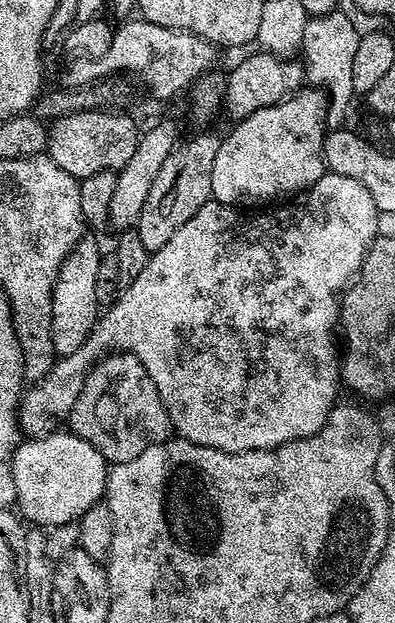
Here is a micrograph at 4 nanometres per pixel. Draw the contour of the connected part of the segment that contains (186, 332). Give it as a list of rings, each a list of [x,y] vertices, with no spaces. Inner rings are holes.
[[[328,171],[319,179],[316,184],[312,184],[310,188],[306,189],[304,198],[300,204],[295,204],[292,208],[279,208],[276,212],[271,212],[268,216],[246,216],[243,212],[238,212],[238,207],[230,204],[220,204],[218,202],[208,202],[205,206],[201,206],[201,210],[197,210],[197,214],[193,214],[193,218],[189,218],[189,222],[185,222],[185,226],[181,226],[181,230],[177,230],[177,234],[173,234],[173,238],[169,238],[169,242],[165,242],[165,246],[161,246],[161,250],[150,253],[147,257],[147,265],[145,270],[141,270],[141,274],[137,274],[137,278],[127,288],[120,291],[116,301],[110,308],[106,309],[95,322],[95,328],[89,334],[89,338],[85,338],[85,342],[81,346],[77,346],[77,350],[73,350],[73,354],[68,356],[58,357],[55,365],[49,370],[49,374],[45,374],[45,378],[38,382],[32,383],[30,387],[22,393],[21,403],[18,410],[19,423],[22,431],[28,437],[34,438],[37,436],[45,436],[49,432],[56,431],[60,427],[59,419],[70,417],[73,410],[73,402],[77,402],[77,394],[81,394],[81,386],[85,384],[85,378],[90,372],[92,366],[99,363],[104,356],[114,354],[117,352],[128,352],[133,354],[141,362],[141,366],[145,366],[145,370],[149,374],[149,378],[153,378],[153,386],[157,386],[157,394],[161,394],[161,402],[165,406],[165,410],[171,419],[171,427],[182,439],[192,440],[195,444],[201,446],[209,446],[210,448],[217,448],[220,452],[256,452],[262,448],[276,448],[285,442],[293,442],[301,438],[309,438],[327,425],[327,418],[331,414],[332,408],[336,407],[337,399],[335,395],[341,389],[341,360],[337,355],[335,356],[335,332],[337,336],[337,329],[341,324],[341,296],[340,293],[344,291],[358,277],[359,269],[363,266],[363,259],[367,257],[367,252],[371,245],[375,243],[379,236],[379,208],[373,202],[373,198],[369,194],[369,190],[365,190],[365,186],[361,186],[361,182],[357,182],[353,178],[345,178],[341,174],[333,171]]]

